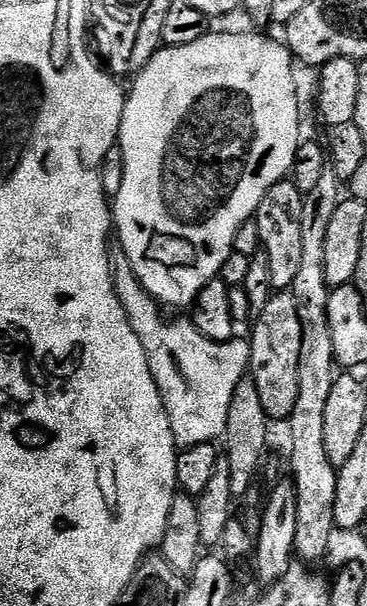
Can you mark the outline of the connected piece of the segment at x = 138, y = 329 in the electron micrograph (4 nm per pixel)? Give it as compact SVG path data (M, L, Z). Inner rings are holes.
M107 243L106 255L108 274L114 282L114 298L120 302L136 338L140 338L140 346L144 346L152 378L160 390L164 410L172 426L175 444L179 449L183 449L221 441L228 426L228 409L232 407L232 394L236 394L236 386L240 386L240 382L248 376L249 339L235 338L228 342L212 342L212 338L204 338L204 334L196 330L193 319L166 320L167 313L163 305L154 300L148 290L144 290L121 244Z

